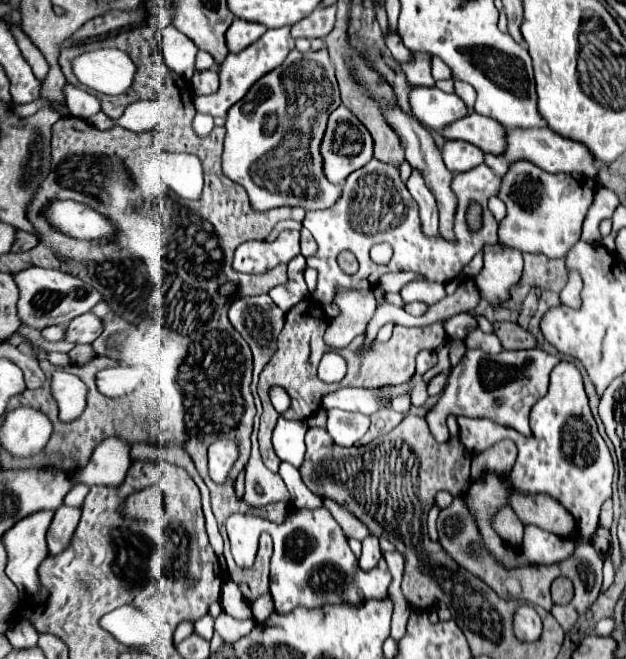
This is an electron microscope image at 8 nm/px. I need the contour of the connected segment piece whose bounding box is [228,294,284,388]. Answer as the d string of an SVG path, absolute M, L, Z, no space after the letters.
M268 294L262 296L246 296L246 298L234 298L228 308L228 318L232 326L242 334L242 338L250 344L254 354L254 374L252 374L252 388L256 388L258 376L264 368L264 362L268 362L276 350L276 338L284 326L284 312L270 300Z

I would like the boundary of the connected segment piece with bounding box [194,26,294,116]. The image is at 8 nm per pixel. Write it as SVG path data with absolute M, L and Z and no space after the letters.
M282 26L276 30L266 30L266 34L260 40L256 40L252 46L248 46L246 50L242 50L238 54L228 54L228 58L218 66L220 90L210 96L196 96L194 98L196 112L210 114L210 116L226 116L228 108L232 104L236 104L238 100L242 100L244 94L250 90L250 86L256 80L260 80L264 74L278 68L292 48L294 48L294 38L290 36L290 26Z

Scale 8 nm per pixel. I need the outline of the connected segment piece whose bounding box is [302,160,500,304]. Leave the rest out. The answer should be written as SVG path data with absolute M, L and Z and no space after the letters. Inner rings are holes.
M372 160L360 170L356 170L350 178L344 182L344 190L340 200L328 208L328 210L308 210L306 218L302 222L304 228L308 228L318 244L318 252L310 258L306 258L306 264L314 270L318 270L318 286L314 292L314 300L320 304L330 304L334 300L334 288L346 288L346 290L372 290L378 286L380 276L388 272L414 272L422 274L428 280L434 282L448 282L460 274L460 270L482 250L486 242L496 244L498 242L498 222L494 220L492 212L488 209L488 198L498 196L496 190L500 190L500 176L492 174L488 166L480 164L472 168L470 172L456 174L452 188L458 196L458 210L454 220L456 230L456 244L446 242L442 236L428 238L420 230L420 218L418 218L418 206L406 186L400 180L400 172L384 164L380 160ZM476 202L482 206L482 220L484 224L478 230L470 230L466 224L468 206ZM378 242L390 242L394 248L394 256L386 266L378 266L370 260L370 248ZM340 250L354 252L360 268L354 276L344 274L338 268L336 256Z

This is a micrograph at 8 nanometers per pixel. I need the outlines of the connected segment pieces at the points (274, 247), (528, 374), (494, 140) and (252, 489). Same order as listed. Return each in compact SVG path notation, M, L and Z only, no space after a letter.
M284 230L274 242L244 242L234 254L234 268L238 272L260 274L278 264L286 264L300 254L300 232Z
M532 348L532 350L518 350L518 352L500 352L496 356L488 356L482 350L466 350L466 354L462 356L462 360L450 368L448 374L448 384L442 390L438 402L424 414L424 420L434 436L436 442L446 442L446 418L450 414L454 416L472 416L472 418L488 418L496 424L504 424L510 426L514 430L518 430L524 436L530 436L530 426L528 426L528 414L532 410L532 406L546 396L548 392L548 382L550 382L550 372L552 368L560 362L558 356L552 356L540 348Z
M476 112L448 124L442 130L442 136L446 140L464 140L474 146L478 146L482 152L502 154L506 146L506 130L492 118L484 118Z
M256 432L252 434L252 452L250 452L250 460L246 464L246 476L244 476L244 496L242 500L248 506L266 506L272 502L290 502L290 494L288 488L284 484L284 480L280 478L280 474L268 470L262 462L260 450L258 450L258 440L256 440Z

